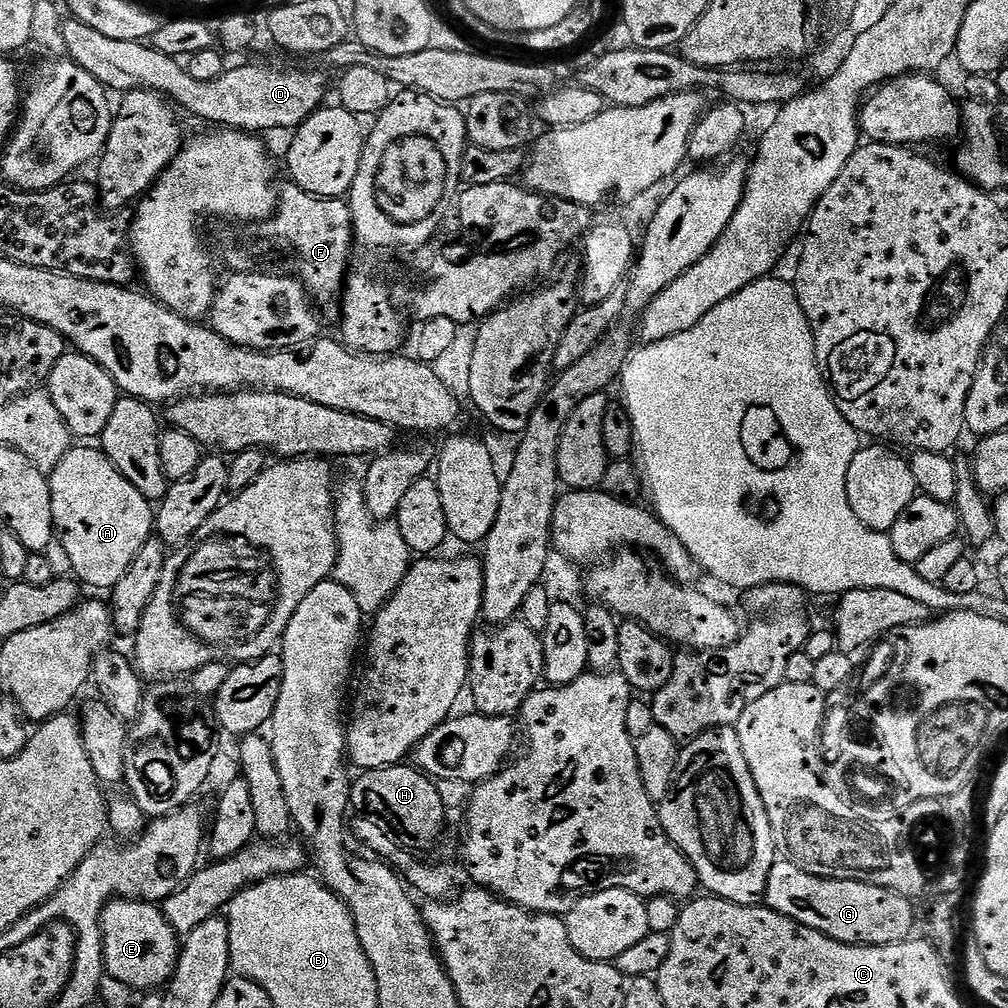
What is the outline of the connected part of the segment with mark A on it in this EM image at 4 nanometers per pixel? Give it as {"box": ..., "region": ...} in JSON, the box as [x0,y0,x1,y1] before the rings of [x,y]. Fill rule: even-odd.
{"box":[48,446,153,590],"region":[[[96,446],[69,448],[62,462],[58,462],[58,466],[52,468],[48,476],[48,485],[54,536],[62,546],[62,550],[66,550],[67,556],[70,557],[70,566],[75,579],[81,585],[89,584],[92,588],[105,588],[105,590],[115,588],[122,574],[130,570],[130,562],[138,558],[138,550],[142,550],[142,546],[146,546],[146,542],[153,539],[153,501],[138,494],[138,490],[134,490],[134,486],[130,486],[128,479],[114,466],[114,462],[110,462],[108,455]]]}

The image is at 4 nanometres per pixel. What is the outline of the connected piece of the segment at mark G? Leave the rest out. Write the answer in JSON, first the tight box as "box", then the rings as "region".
{"box":[764,858,914,944],"region":[[[783,858],[770,870],[764,900],[778,914],[844,944],[896,944],[909,939],[914,928],[914,904],[909,897],[862,882],[815,876]]]}

